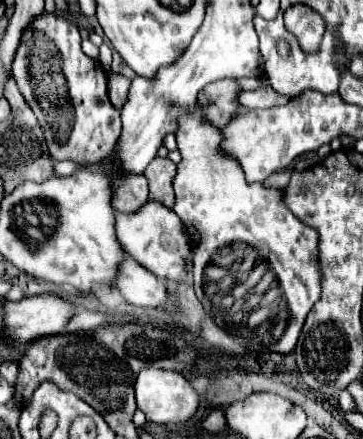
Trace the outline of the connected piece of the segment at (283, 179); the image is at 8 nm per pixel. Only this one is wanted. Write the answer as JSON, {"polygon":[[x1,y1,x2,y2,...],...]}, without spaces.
{"polygon":[[276,172,267,178,263,185,267,188,283,188,291,178,291,172]]}

